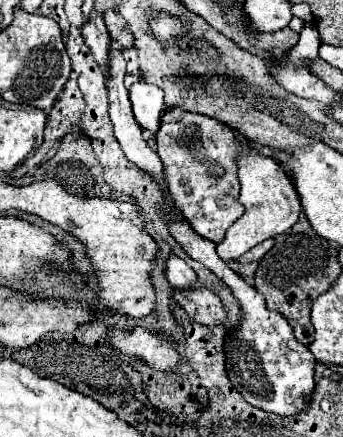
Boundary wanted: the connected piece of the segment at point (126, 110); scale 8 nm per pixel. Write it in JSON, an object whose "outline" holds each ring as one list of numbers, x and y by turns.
{"outline":[[111,45,111,69,107,69,107,95,109,95,109,117,111,117,113,127,115,127,115,137,117,137,119,145,121,145,121,149,125,151,127,159,133,161,145,173,149,173,159,183,159,187,167,193,167,183,163,179,163,163,161,163,159,155,153,153,147,147,145,139,141,137,139,123,135,121,135,117,131,113,131,103,129,103,129,97,127,97,127,89,123,85,123,77,125,77,125,59,123,59,123,53,121,53,121,49,113,49,113,45]]}

